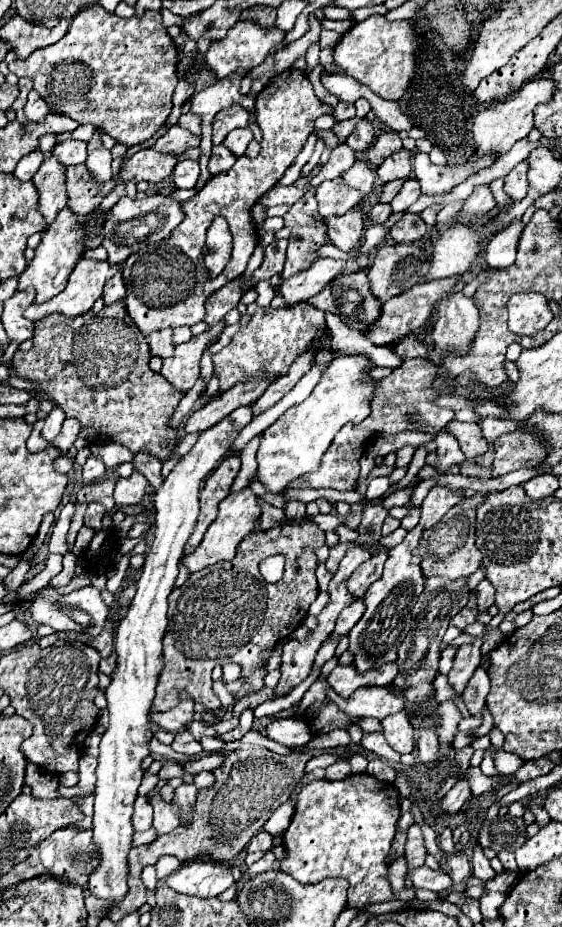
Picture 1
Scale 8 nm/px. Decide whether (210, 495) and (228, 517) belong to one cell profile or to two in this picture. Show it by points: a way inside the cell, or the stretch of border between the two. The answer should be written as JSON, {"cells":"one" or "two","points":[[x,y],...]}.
{"cells":"two","points":[[183,557],[192,554],[199,547],[199,544],[205,537],[205,532],[207,532],[209,526],[217,517],[219,504],[231,493]]}

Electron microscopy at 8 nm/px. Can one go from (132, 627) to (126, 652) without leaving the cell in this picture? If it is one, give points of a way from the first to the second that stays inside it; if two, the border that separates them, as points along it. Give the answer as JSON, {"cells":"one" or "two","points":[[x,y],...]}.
{"cells":"one","points":[[121,639]]}

